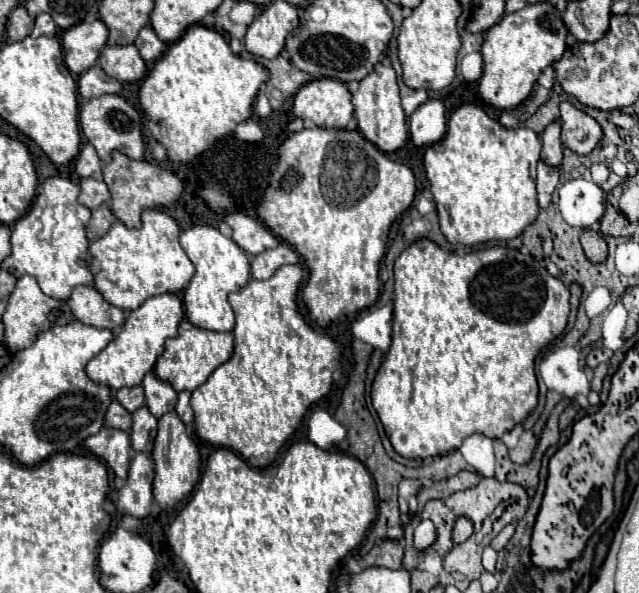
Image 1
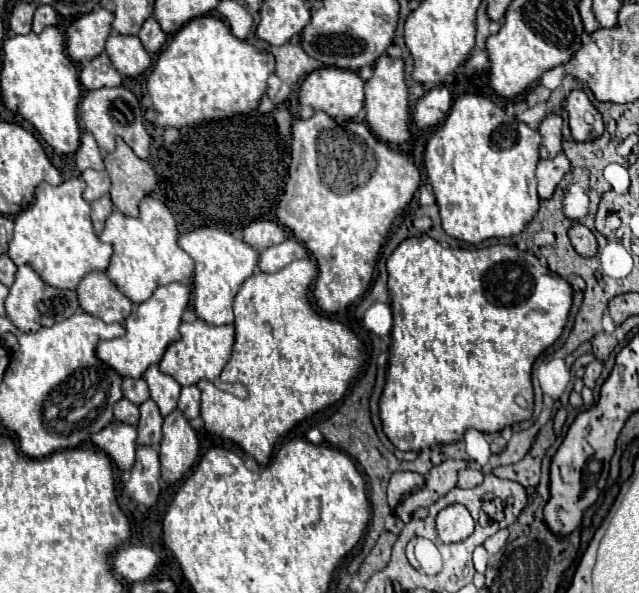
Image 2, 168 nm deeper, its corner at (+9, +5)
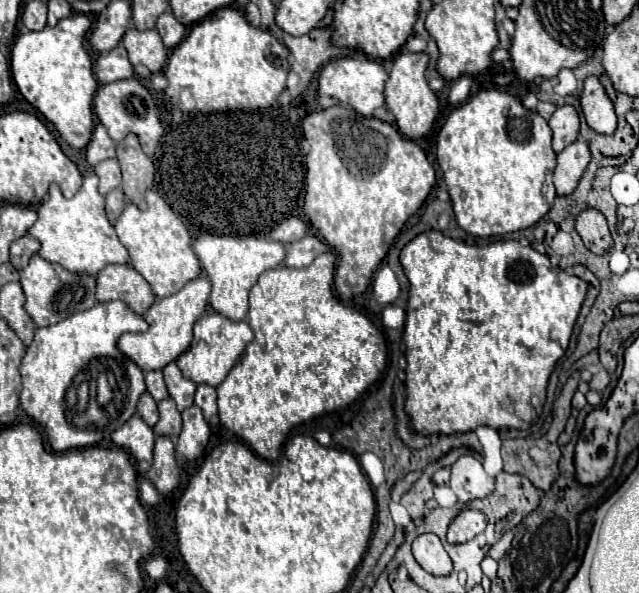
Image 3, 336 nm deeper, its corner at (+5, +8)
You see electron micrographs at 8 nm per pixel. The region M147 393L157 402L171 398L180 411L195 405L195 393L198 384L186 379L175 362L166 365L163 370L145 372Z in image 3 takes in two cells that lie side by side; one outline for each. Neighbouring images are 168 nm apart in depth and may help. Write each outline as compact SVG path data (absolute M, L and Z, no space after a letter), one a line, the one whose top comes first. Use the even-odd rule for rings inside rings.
M175 362L166 365L163 369L163 374L168 394L176 402L180 411L185 411L188 407L195 405L195 393L198 384L186 379Z
M163 370L145 372L145 382L147 393L150 393L152 398L157 402L170 398L164 380Z

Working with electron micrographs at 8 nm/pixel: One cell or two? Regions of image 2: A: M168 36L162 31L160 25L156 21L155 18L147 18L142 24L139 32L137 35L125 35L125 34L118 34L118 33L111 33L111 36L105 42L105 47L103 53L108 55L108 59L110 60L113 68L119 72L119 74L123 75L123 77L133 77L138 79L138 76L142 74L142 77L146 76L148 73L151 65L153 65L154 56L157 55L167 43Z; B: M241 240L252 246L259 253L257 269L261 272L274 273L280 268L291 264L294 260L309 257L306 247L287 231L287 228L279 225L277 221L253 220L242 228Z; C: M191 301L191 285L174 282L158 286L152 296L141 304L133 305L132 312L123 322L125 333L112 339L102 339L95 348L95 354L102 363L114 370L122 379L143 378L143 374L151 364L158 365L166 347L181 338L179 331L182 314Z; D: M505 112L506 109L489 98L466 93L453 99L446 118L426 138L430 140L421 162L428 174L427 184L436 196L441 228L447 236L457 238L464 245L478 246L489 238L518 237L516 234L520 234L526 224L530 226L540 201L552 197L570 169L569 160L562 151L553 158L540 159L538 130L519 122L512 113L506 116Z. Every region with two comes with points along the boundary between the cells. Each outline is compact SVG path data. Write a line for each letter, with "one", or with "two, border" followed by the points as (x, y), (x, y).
A: two, border (137, 34), (141, 45), (153, 56)
B: two, border (290, 234), (280, 243), (265, 247), (259, 253)
C: one
D: two, border (541, 159), (535, 167), (536, 193), (540, 200)

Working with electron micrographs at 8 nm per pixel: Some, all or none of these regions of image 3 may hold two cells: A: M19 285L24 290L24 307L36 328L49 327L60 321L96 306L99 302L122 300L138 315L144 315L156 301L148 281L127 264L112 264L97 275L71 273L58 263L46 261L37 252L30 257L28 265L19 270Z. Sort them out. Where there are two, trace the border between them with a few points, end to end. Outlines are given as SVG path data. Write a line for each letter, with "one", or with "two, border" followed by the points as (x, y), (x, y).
A: two, border (95, 275), (95, 295), (98, 302)

